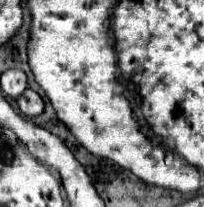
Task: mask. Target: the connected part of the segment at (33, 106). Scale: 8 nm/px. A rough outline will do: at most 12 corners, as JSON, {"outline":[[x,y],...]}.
{"outline":[[33,89],[17,99],[21,113],[35,117],[43,113],[43,99]]}

